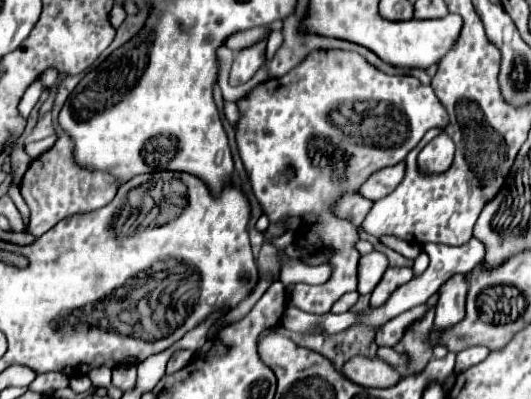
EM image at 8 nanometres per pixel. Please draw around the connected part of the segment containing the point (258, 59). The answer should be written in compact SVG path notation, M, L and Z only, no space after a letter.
M267 37L237 53L237 59L233 61L229 75L229 85L235 87L247 83L255 75L255 71L265 63L265 45L267 45Z

